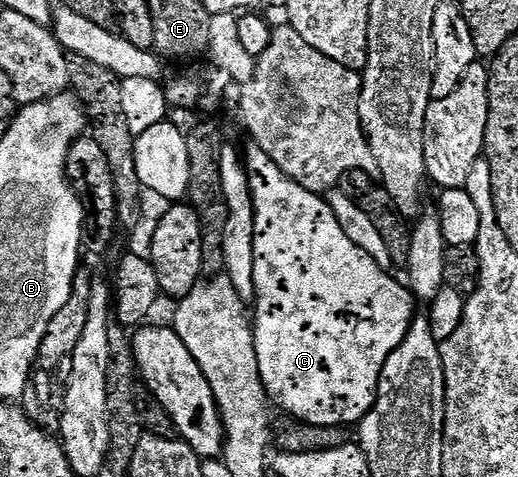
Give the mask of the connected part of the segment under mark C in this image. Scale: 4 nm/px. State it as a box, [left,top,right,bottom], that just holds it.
[244,147,416,427]

